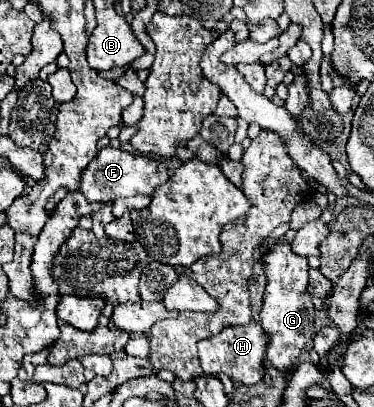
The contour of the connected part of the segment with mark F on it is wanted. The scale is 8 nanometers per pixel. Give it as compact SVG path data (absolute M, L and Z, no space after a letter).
M106 146L102 152L94 156L90 166L82 172L80 192L90 198L90 202L114 202L116 198L136 196L136 194L152 194L160 184L168 180L168 168L158 158L142 158L138 154L130 154L112 146Z

